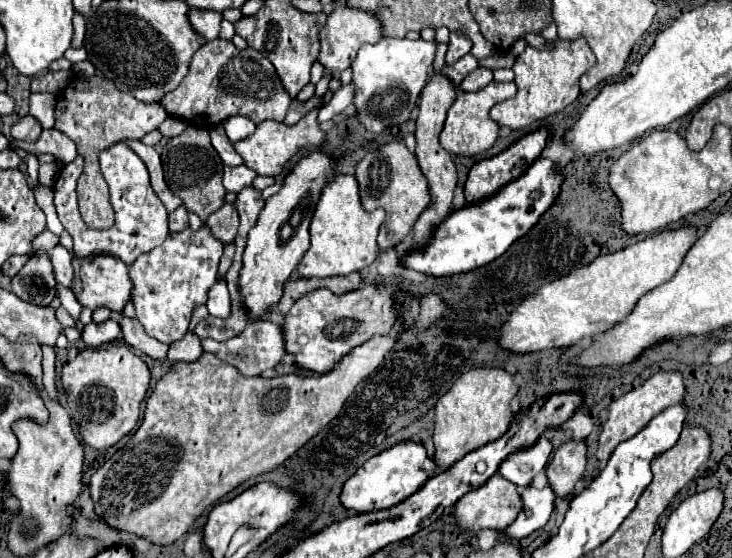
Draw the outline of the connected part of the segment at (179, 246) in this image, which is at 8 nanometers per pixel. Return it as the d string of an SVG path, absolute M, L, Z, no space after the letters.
M201 226L199 230L185 228L183 232L173 232L161 246L141 254L129 266L135 316L151 338L171 344L187 334L193 310L199 304L205 304L209 288L217 284L221 256L223 242L217 240L207 226Z

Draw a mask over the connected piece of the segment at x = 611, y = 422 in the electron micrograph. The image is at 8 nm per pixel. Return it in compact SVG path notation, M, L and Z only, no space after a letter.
M669 370L669 372L657 372L653 374L645 384L641 384L639 388L623 394L621 398L613 400L607 408L609 418L603 424L601 436L599 436L599 448L597 448L597 458L601 462L607 462L613 454L613 450L623 442L633 438L637 432L641 432L659 412L663 412L669 406L675 406L677 402L683 402L683 394L685 394L685 386L683 386L683 374L677 370Z

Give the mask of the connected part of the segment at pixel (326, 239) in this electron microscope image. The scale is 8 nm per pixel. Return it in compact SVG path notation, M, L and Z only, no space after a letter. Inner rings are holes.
M339 174L331 184L325 186L321 200L317 202L311 232L311 246L305 252L297 274L305 278L325 278L325 276L347 276L365 266L371 266L379 256L377 234L385 222L385 210L377 208L367 212L359 198L359 186L355 176Z

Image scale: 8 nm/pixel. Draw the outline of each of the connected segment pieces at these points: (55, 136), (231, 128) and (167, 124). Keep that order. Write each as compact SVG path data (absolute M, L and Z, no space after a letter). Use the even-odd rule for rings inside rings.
M49 128L43 130L37 142L25 142L24 140L15 140L10 142L11 149L24 149L35 156L39 154L53 154L57 158L57 162L63 166L67 162L71 162L77 156L77 146L75 142L65 136L63 132L59 132L57 128Z
M231 116L223 122L223 126L225 126L225 132L227 132L231 142L243 140L245 136L253 134L253 130L255 130L255 124L245 116Z
M169 116L169 118L159 126L159 132L161 132L163 136L167 136L167 138L173 138L173 136L177 136L177 134L185 132L185 128L187 128L187 126L189 126L189 124L187 124L183 118Z

